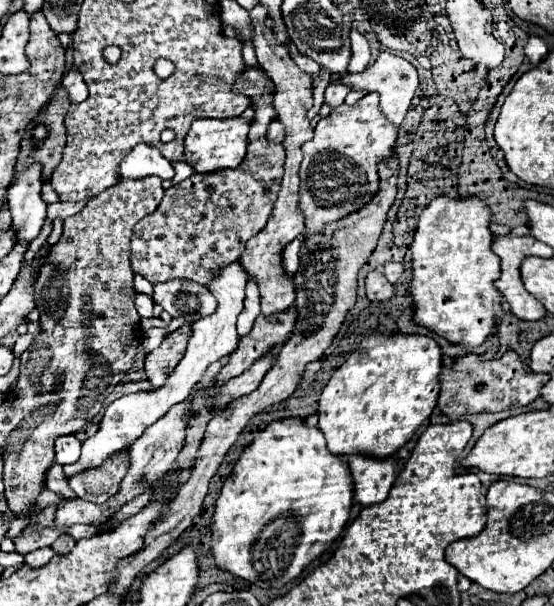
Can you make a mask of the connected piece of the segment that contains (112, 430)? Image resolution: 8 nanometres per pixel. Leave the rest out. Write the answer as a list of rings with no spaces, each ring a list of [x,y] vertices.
[[[238,261],[226,265],[226,267],[222,267],[222,271],[218,271],[218,277],[208,283],[210,293],[214,293],[214,297],[218,299],[218,309],[216,309],[216,313],[202,317],[202,319],[192,323],[192,337],[190,337],[190,343],[188,343],[188,351],[186,351],[184,359],[178,363],[178,367],[174,369],[174,373],[168,375],[168,383],[164,387],[156,389],[156,391],[132,393],[132,395],[124,395],[124,397],[116,399],[106,409],[98,433],[82,443],[80,461],[64,467],[66,479],[82,473],[88,467],[100,467],[102,461],[112,457],[112,453],[128,447],[134,439],[138,439],[138,435],[142,435],[146,431],[146,427],[156,423],[172,405],[176,405],[176,403],[180,403],[188,397],[188,393],[198,383],[200,375],[206,371],[206,367],[210,363],[218,361],[224,355],[230,355],[238,347],[236,319],[244,309],[244,287],[246,287],[246,271],[242,271]]]

